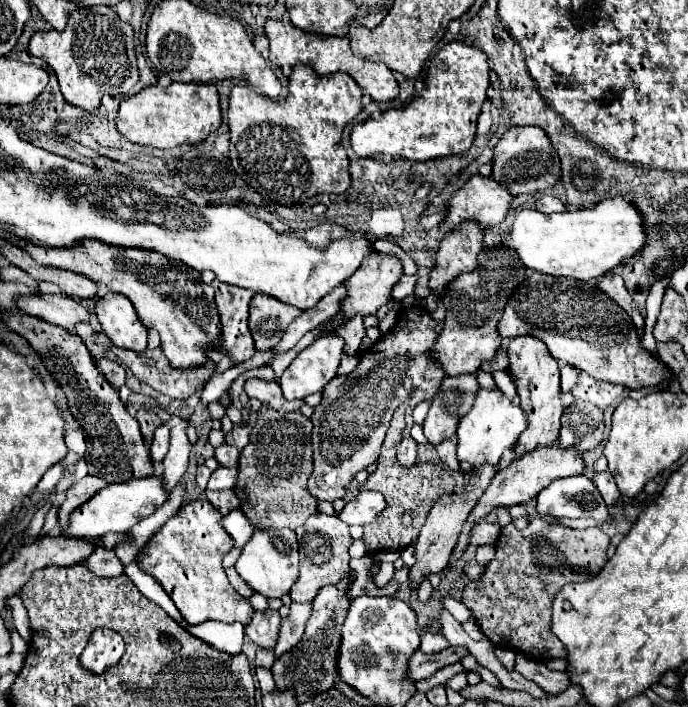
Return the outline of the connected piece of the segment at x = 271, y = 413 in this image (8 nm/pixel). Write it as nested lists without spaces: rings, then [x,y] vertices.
[[[266,404],[258,410],[256,432],[250,436],[250,444],[240,452],[238,482],[234,486],[240,508],[254,528],[288,526],[296,530],[318,512],[318,498],[308,490],[308,478],[314,470],[310,432],[312,422],[300,412],[278,412]]]

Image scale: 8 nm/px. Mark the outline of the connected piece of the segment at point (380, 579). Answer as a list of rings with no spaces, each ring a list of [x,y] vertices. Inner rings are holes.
[[[392,562],[380,564],[380,572],[378,572],[378,576],[376,576],[376,586],[388,584],[388,582],[392,580],[392,576],[394,576],[394,564],[392,564]]]

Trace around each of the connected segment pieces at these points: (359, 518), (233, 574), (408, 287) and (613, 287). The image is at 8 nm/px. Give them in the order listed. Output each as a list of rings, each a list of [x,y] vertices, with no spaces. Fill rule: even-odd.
[[[362,490],[352,502],[344,506],[344,510],[340,512],[340,518],[348,526],[362,526],[362,524],[372,522],[376,514],[380,514],[384,508],[386,508],[386,502],[384,502],[382,492]]]
[[[234,567],[225,569],[225,572],[230,584],[240,595],[247,599],[251,597],[251,595],[254,593],[253,590],[246,584],[244,580],[239,577]]]
[[[402,276],[398,280],[398,284],[394,286],[394,292],[392,292],[392,298],[394,300],[404,300],[406,296],[414,294],[414,286],[416,286],[416,276]]]
[[[606,272],[604,276],[600,276],[596,288],[604,290],[604,294],[610,294],[610,298],[614,298],[614,302],[618,302],[618,306],[622,306],[630,314],[630,318],[634,320],[634,324],[638,328],[638,334],[642,336],[642,332],[644,332],[644,318],[642,318],[638,306],[634,304],[632,296],[628,294],[628,290],[624,286],[624,280],[618,274]]]

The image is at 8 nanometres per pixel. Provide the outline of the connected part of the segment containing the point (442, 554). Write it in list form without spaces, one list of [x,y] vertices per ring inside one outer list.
[[[480,466],[476,470],[472,470],[472,478],[470,484],[466,486],[466,490],[462,494],[446,494],[442,496],[434,508],[430,510],[426,524],[422,526],[420,534],[418,534],[418,542],[416,542],[416,564],[410,568],[410,586],[418,588],[422,576],[428,576],[430,572],[440,572],[442,568],[446,568],[446,564],[450,562],[450,554],[454,550],[454,542],[458,542],[458,534],[470,514],[470,510],[476,506],[478,498],[484,494],[484,490],[490,486],[492,478],[496,474],[494,466]]]

